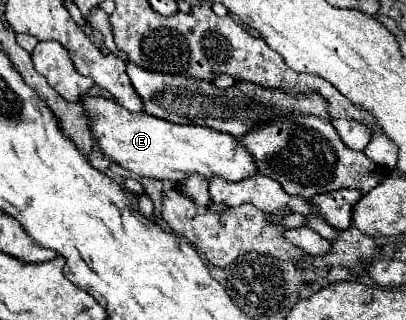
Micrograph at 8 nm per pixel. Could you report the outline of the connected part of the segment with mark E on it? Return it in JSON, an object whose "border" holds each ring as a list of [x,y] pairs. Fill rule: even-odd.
{"border":[[[84,94],[82,102],[92,118],[92,132],[102,152],[138,176],[182,182],[190,174],[200,174],[206,180],[212,180],[212,176],[222,176],[228,182],[238,182],[248,176],[256,176],[258,172],[254,156],[224,132],[216,132],[204,126],[172,124],[146,112],[134,114],[118,102],[104,100],[100,96]]]}

